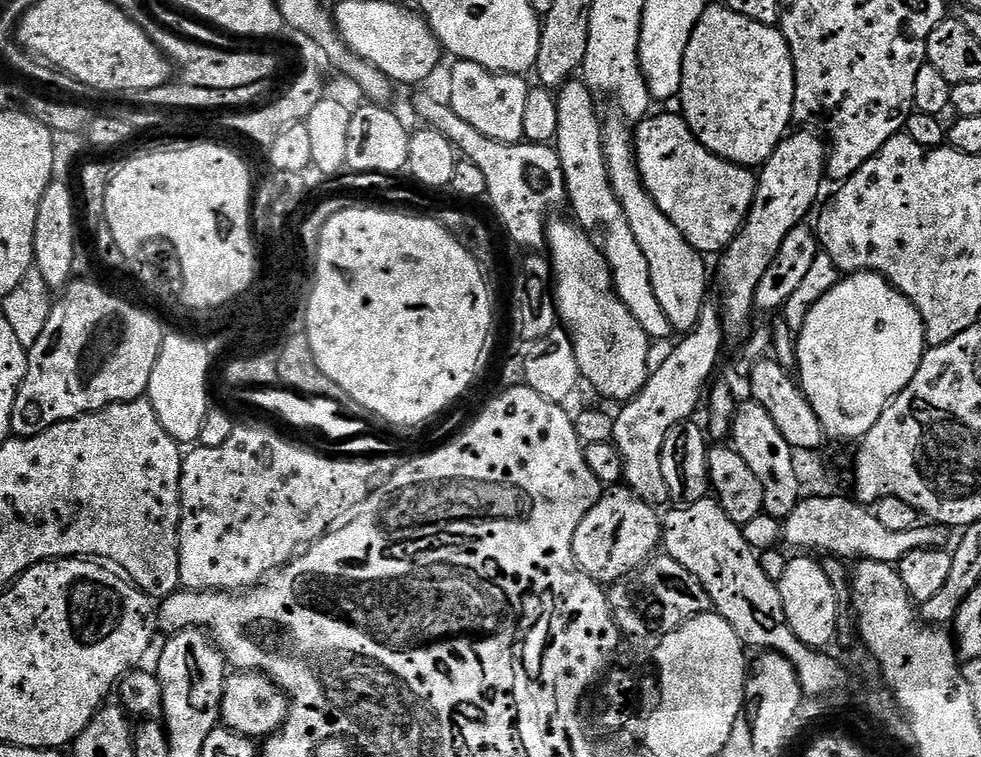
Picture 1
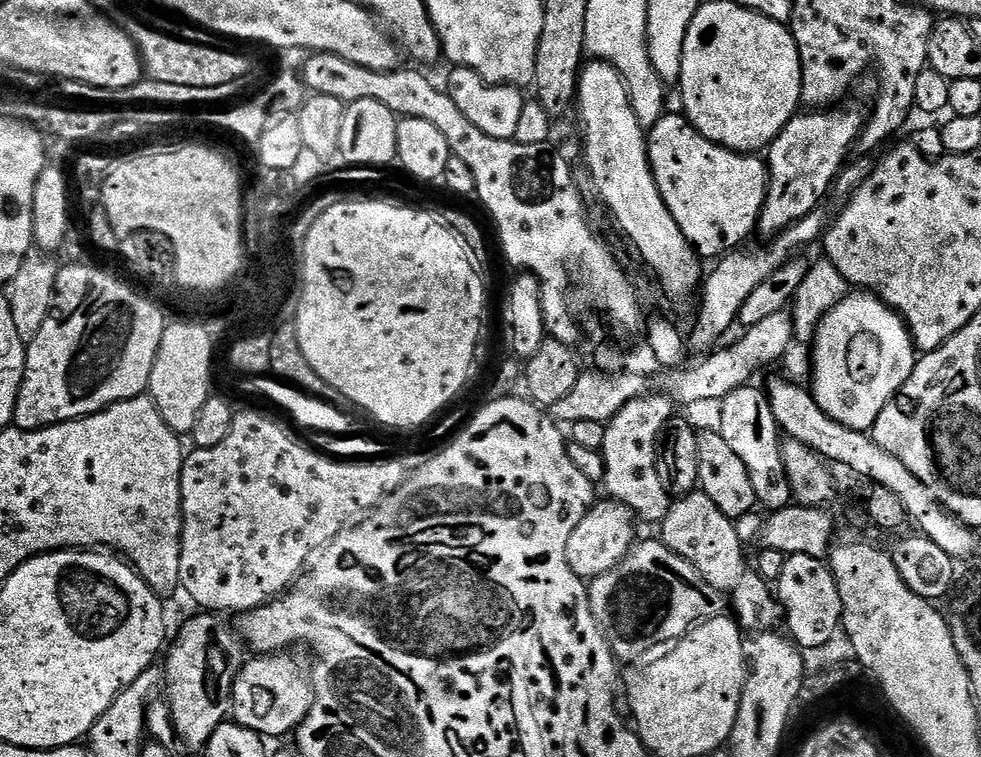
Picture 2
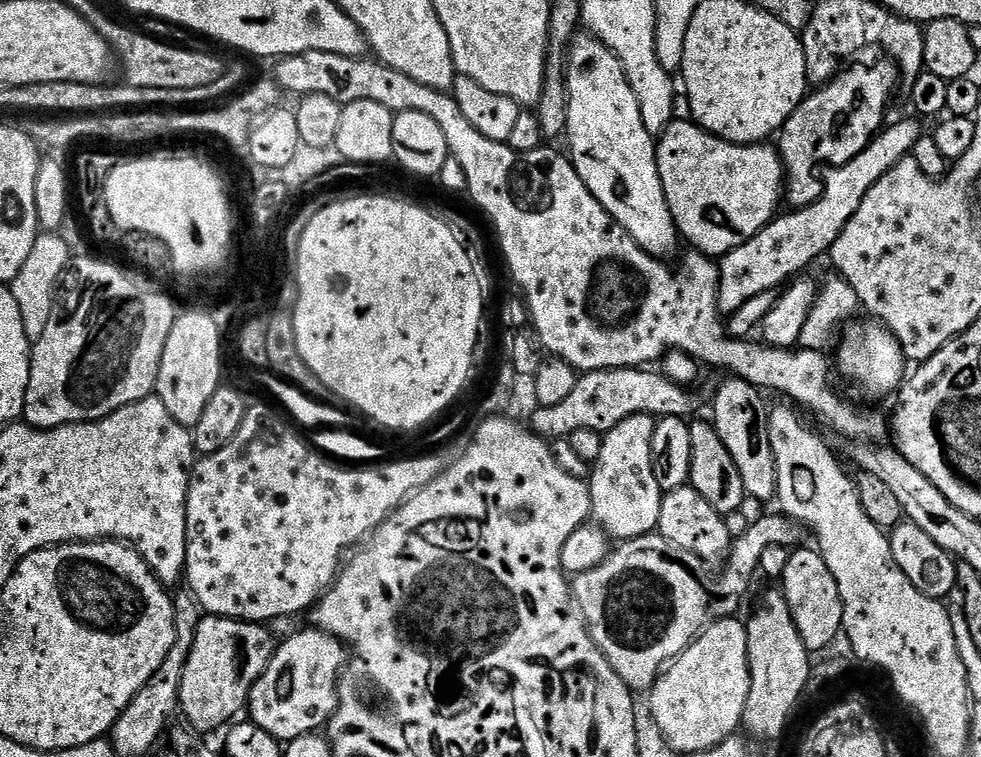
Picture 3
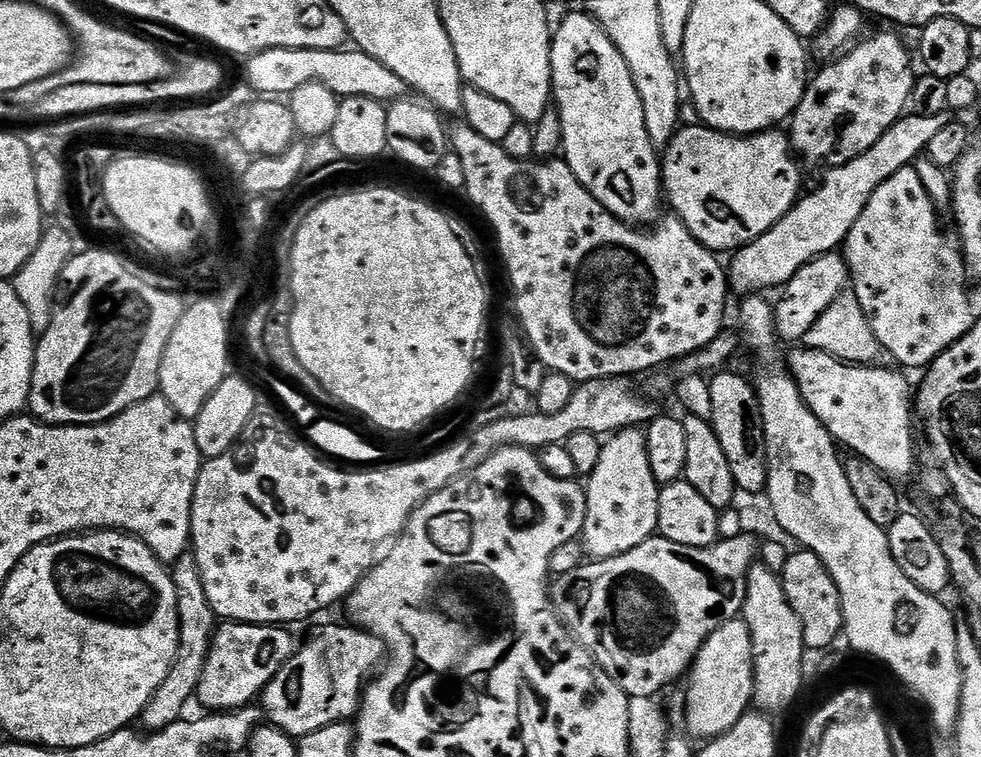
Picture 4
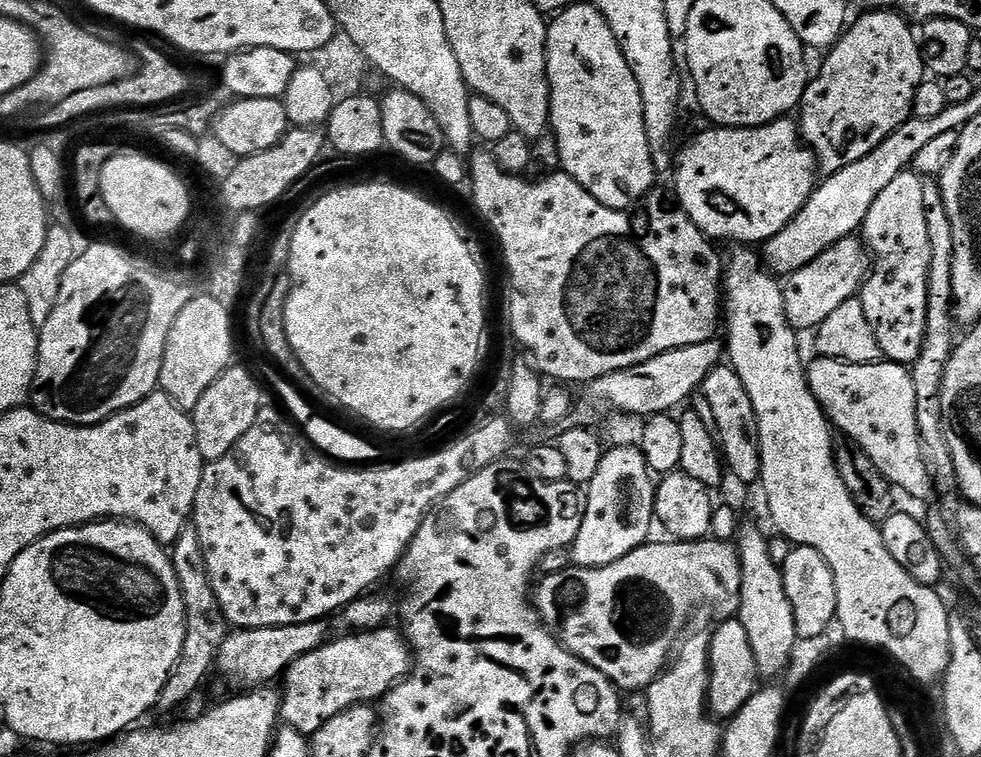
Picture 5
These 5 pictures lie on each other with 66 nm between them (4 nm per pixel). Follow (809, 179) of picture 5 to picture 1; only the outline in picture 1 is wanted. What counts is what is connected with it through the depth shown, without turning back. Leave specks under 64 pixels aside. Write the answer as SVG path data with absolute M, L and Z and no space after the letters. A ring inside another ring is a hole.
M649 115L634 128L636 165L640 170L640 177L648 193L654 198L658 210L662 210L662 214L666 214L666 218L670 218L670 222L674 222L674 226L682 230L690 246L697 248L701 254L723 253L724 249L730 246L732 239L740 233L744 219L748 217L756 193L757 173L753 169L743 168L740 164L731 164L730 161L706 150L706 146L702 146L702 142L698 142L698 138L690 130L683 115L656 115Z

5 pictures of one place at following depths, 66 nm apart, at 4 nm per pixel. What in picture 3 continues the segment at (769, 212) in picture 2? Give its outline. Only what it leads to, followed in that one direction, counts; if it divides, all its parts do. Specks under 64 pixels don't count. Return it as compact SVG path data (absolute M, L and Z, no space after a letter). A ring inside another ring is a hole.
M883 59L869 68L856 63L845 67L827 84L809 91L794 114L790 114L778 136L780 161L784 164L783 199L789 209L805 208L818 202L824 193L824 181L819 175L816 177L816 171L824 167L840 168L850 162L850 158L858 158L877 132L885 127L884 115L896 88L898 69L891 59Z

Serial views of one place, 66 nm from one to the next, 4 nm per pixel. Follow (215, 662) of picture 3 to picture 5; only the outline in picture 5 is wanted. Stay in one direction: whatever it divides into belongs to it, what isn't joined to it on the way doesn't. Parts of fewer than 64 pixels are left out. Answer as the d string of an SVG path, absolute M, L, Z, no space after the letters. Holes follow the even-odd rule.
M323 619L294 626L242 628L229 631L226 642L222 642L222 650L216 659L216 668L226 679L233 680L236 684L244 684L240 686L248 690L257 686L271 685L279 681L288 671L288 667L298 658L302 658L302 654L310 654L310 650L318 650L318 646L328 643L333 635L328 623L327 619Z

